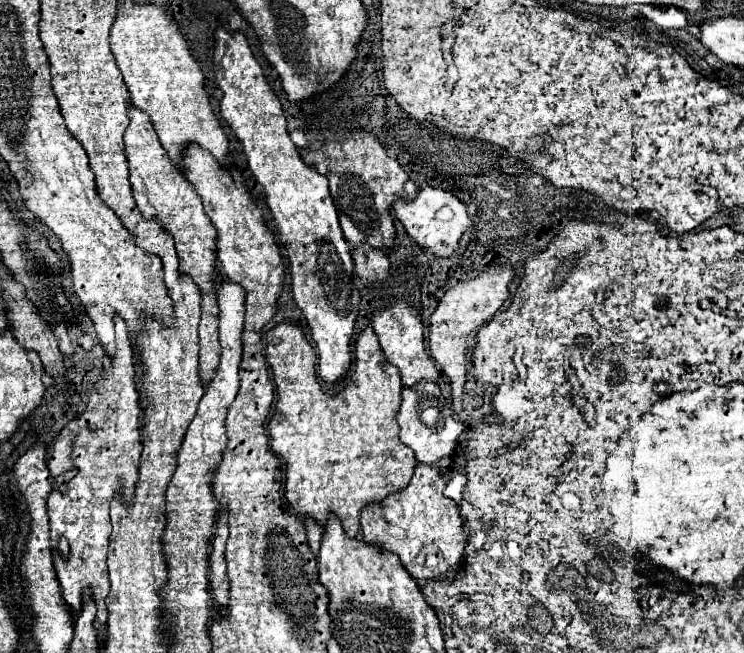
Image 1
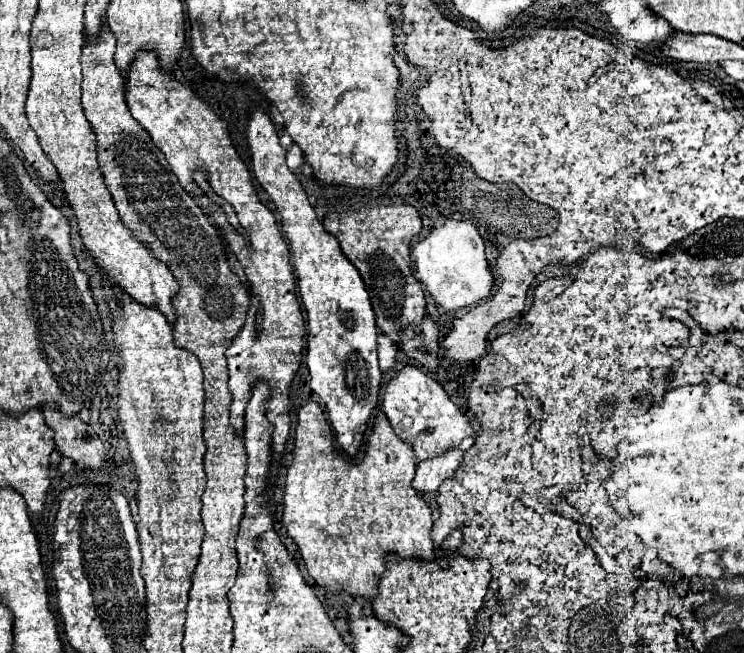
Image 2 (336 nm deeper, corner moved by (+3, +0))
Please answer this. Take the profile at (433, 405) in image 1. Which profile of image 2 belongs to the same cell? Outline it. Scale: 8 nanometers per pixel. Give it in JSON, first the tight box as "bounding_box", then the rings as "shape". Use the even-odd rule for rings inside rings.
{"bounding_box":[413,448,463,492],"shape":[[[451,448],[445,454],[437,454],[433,458],[421,460],[417,464],[417,474],[413,478],[413,488],[419,492],[433,492],[441,486],[443,480],[453,478],[457,466],[463,462],[463,450]]]}

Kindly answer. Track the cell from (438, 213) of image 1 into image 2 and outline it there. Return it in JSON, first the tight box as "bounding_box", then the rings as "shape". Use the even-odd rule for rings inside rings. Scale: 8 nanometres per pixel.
{"bounding_box":[411,218,493,312],"shape":[[[447,218],[443,226],[431,228],[429,236],[417,242],[411,250],[411,270],[413,276],[423,284],[423,290],[427,290],[447,312],[477,304],[489,296],[493,284],[493,274],[489,272],[485,258],[483,238],[469,220]]]}

